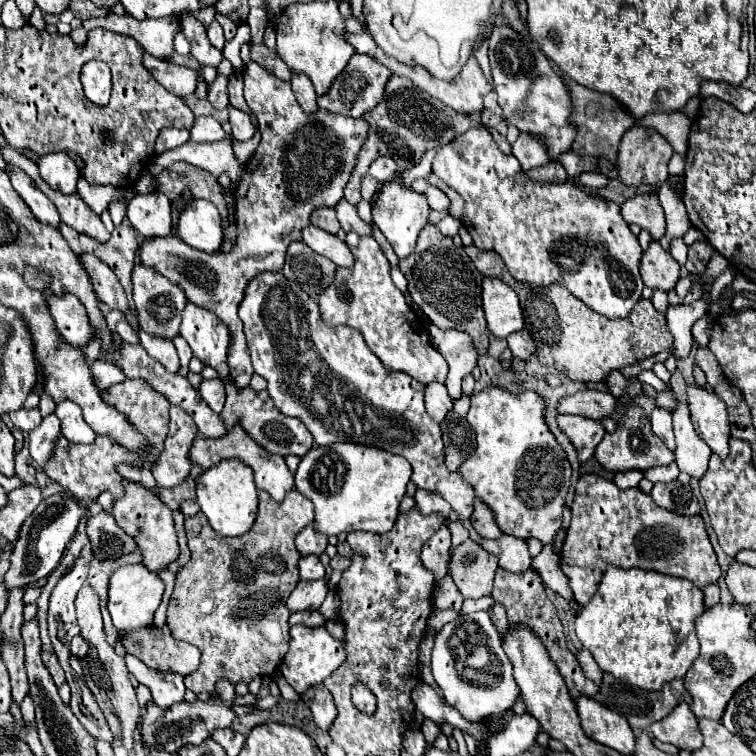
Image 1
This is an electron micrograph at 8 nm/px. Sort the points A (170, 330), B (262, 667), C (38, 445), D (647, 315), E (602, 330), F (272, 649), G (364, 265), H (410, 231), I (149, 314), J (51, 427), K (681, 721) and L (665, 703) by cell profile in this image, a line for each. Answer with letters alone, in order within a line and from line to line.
A I
B F
C J
D E
G
H
K
L

